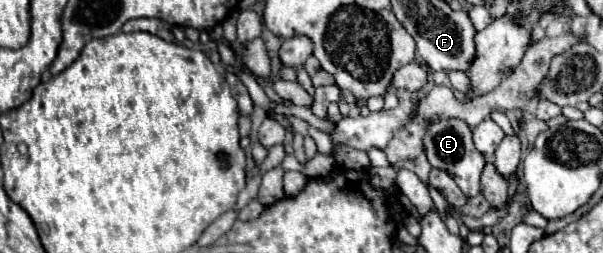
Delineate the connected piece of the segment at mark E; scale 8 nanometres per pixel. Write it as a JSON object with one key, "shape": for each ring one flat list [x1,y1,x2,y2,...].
{"shape":[[462,119,430,121,424,137,424,153,428,157,428,163,436,169,444,169,466,197,476,197,480,193,480,175,486,165,486,157,482,157,482,153,474,149,472,129]]}

